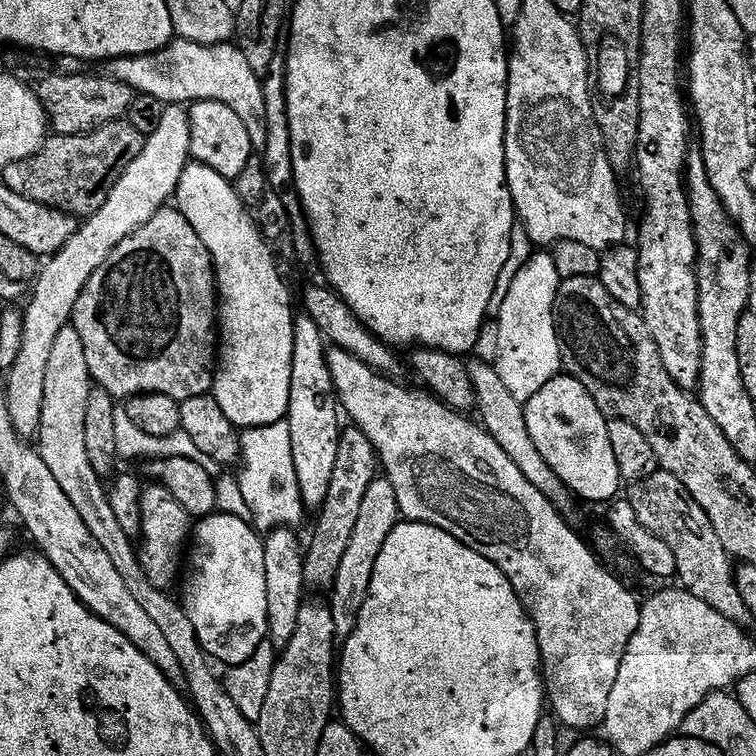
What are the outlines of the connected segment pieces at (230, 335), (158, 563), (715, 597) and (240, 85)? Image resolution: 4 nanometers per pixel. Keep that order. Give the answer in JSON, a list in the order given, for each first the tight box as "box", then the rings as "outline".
[{"box":[174,163,294,430],"outline":[[[188,163],[178,182],[174,204],[186,222],[194,226],[194,234],[202,238],[202,246],[210,250],[212,268],[216,271],[218,367],[214,395],[218,406],[237,430],[276,424],[288,415],[294,362],[294,311],[291,308],[292,296],[272,257],[273,245],[264,239],[253,213],[238,198],[233,181],[218,174],[218,170],[210,170],[210,166]]]},{"box":[138,486,194,589],"outline":[[[159,486],[145,487],[141,504],[141,532],[142,539],[138,544],[140,565],[144,567],[144,573],[155,588],[171,589],[176,575],[180,572],[180,559],[185,559],[186,545],[194,532],[193,517],[181,506],[178,498],[170,494],[170,490]]]},{"box":[627,471,754,626],"outline":[[[666,471],[650,474],[650,478],[635,481],[631,485],[632,493],[627,493],[627,500],[634,506],[642,526],[650,530],[650,534],[658,534],[670,550],[674,550],[676,576],[685,592],[694,594],[694,598],[702,598],[706,606],[718,610],[727,620],[741,626],[753,623],[754,617],[746,610],[746,602],[742,602],[742,594],[738,594],[734,561],[728,551],[718,542],[718,534],[714,534],[714,526],[710,526],[710,518],[706,518],[706,510],[694,502],[690,490],[674,478],[674,474]]]},{"box":[106,39,266,149],"outline":[[[173,39],[162,50],[145,56],[121,56],[106,64],[107,75],[130,86],[133,93],[158,98],[164,105],[191,105],[197,100],[222,102],[242,118],[253,149],[266,146],[266,105],[262,99],[261,77],[250,70],[246,54],[235,43],[206,46],[189,40]]]}]

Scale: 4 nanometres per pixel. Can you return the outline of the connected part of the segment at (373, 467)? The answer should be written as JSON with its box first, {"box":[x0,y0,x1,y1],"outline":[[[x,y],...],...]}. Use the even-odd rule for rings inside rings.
{"box":[304,426,378,589],"outline":[[[348,426],[340,433],[338,458],[334,461],[334,475],[330,478],[330,491],[322,506],[318,509],[320,516],[316,520],[316,529],[312,532],[312,541],[307,541],[304,554],[304,582],[309,589],[331,589],[338,578],[338,566],[342,566],[342,557],[350,547],[350,537],[354,535],[354,526],[362,511],[362,501],[366,499],[366,490],[370,482],[378,478],[378,457],[376,448],[355,426]]]}

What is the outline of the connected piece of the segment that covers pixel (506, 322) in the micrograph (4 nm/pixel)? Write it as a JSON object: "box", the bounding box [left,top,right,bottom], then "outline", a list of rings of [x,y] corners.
{"box":[494,250,562,404],"outline":[[[540,250],[537,256],[532,256],[516,273],[512,276],[512,281],[508,284],[508,293],[499,301],[500,304],[500,321],[496,324],[496,360],[494,366],[498,370],[498,374],[502,378],[502,382],[510,390],[510,394],[514,394],[514,398],[518,398],[520,404],[527,404],[530,398],[534,398],[534,394],[538,394],[538,390],[542,390],[542,386],[546,386],[546,382],[550,382],[555,376],[561,375],[562,361],[560,358],[560,338],[556,334],[556,295],[560,289],[560,275],[558,274],[558,266],[554,266],[554,258],[547,251]]]}

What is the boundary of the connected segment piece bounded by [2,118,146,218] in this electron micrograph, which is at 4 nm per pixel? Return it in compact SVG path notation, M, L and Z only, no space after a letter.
M127 118L81 136L52 134L30 158L10 162L10 166L3 168L2 182L10 186L14 194L30 198L30 202L57 208L69 216L87 218L100 209L106 198L110 198L110 190L114 190L118 178L126 174L126 166L142 154L145 139Z

